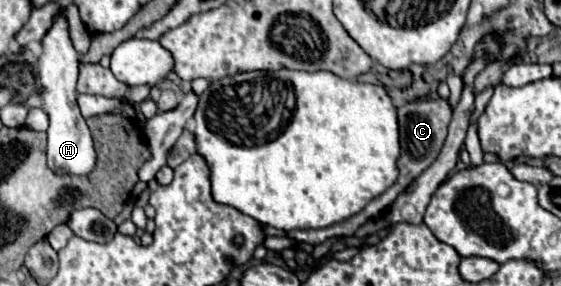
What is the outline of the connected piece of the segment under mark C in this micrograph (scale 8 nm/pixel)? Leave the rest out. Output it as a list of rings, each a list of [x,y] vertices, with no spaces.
[[[436,98],[432,102],[422,102],[422,104],[406,104],[402,108],[398,108],[398,122],[400,122],[400,146],[402,146],[402,158],[398,160],[398,168],[400,168],[400,176],[396,180],[396,184],[392,184],[382,196],[374,198],[360,214],[348,218],[344,224],[334,224],[330,228],[320,228],[320,230],[292,230],[288,232],[290,238],[298,240],[298,242],[308,242],[312,246],[316,244],[322,244],[324,240],[332,238],[332,236],[352,236],[366,220],[372,220],[376,218],[382,210],[386,210],[406,188],[412,180],[416,180],[440,154],[442,150],[442,144],[448,136],[448,124],[450,124],[450,118],[452,118],[452,108],[448,102]]]

